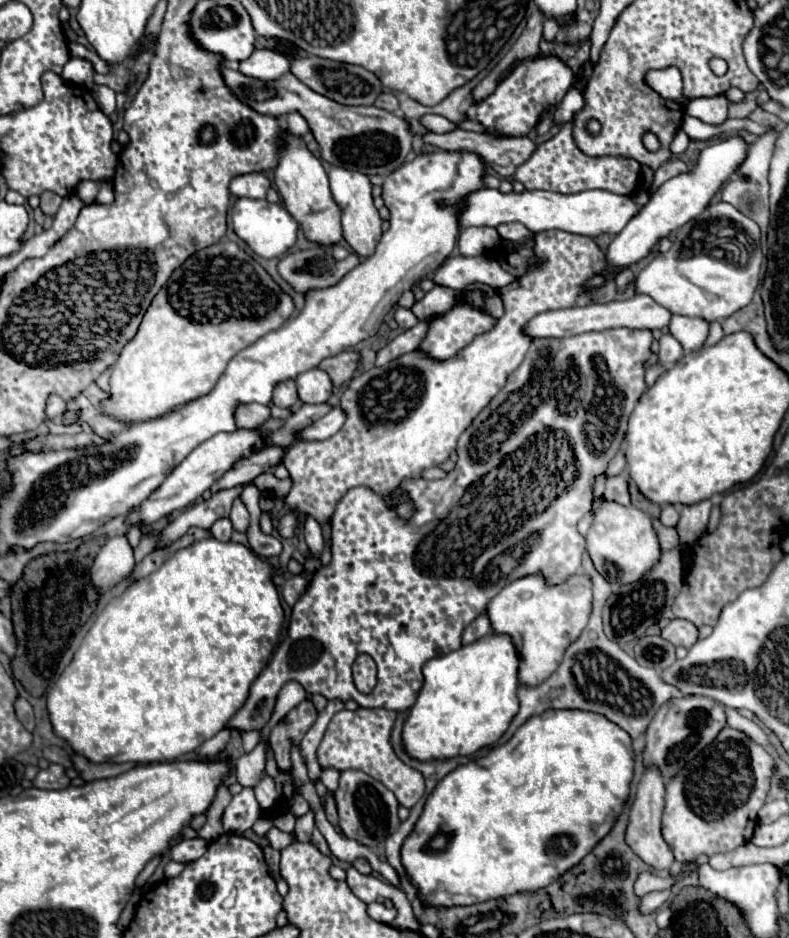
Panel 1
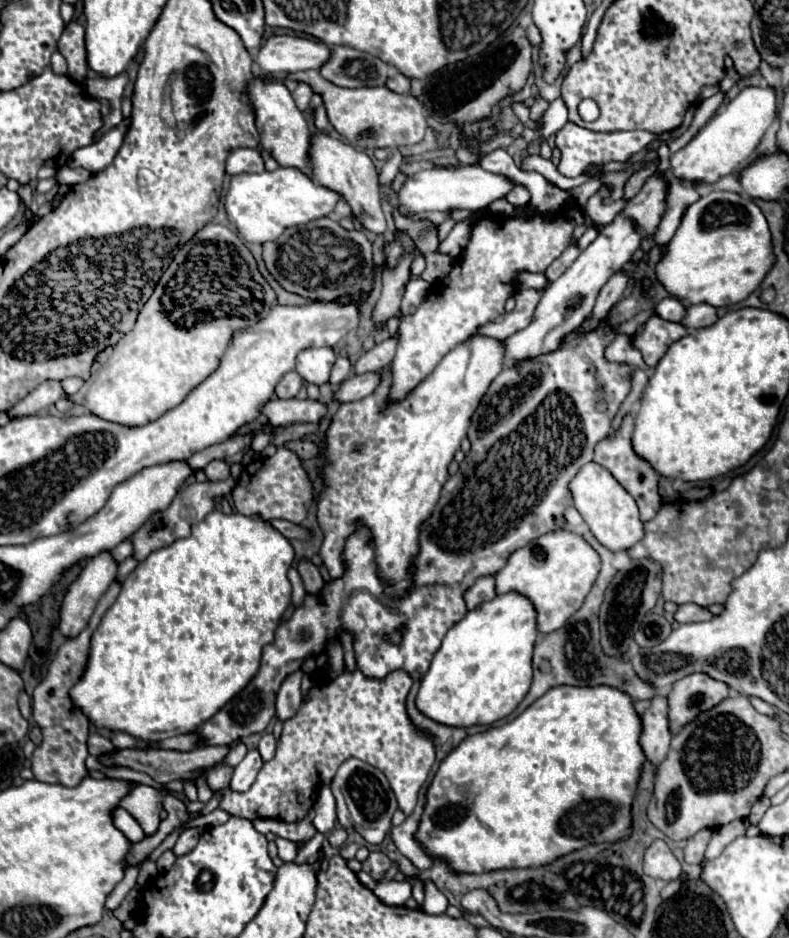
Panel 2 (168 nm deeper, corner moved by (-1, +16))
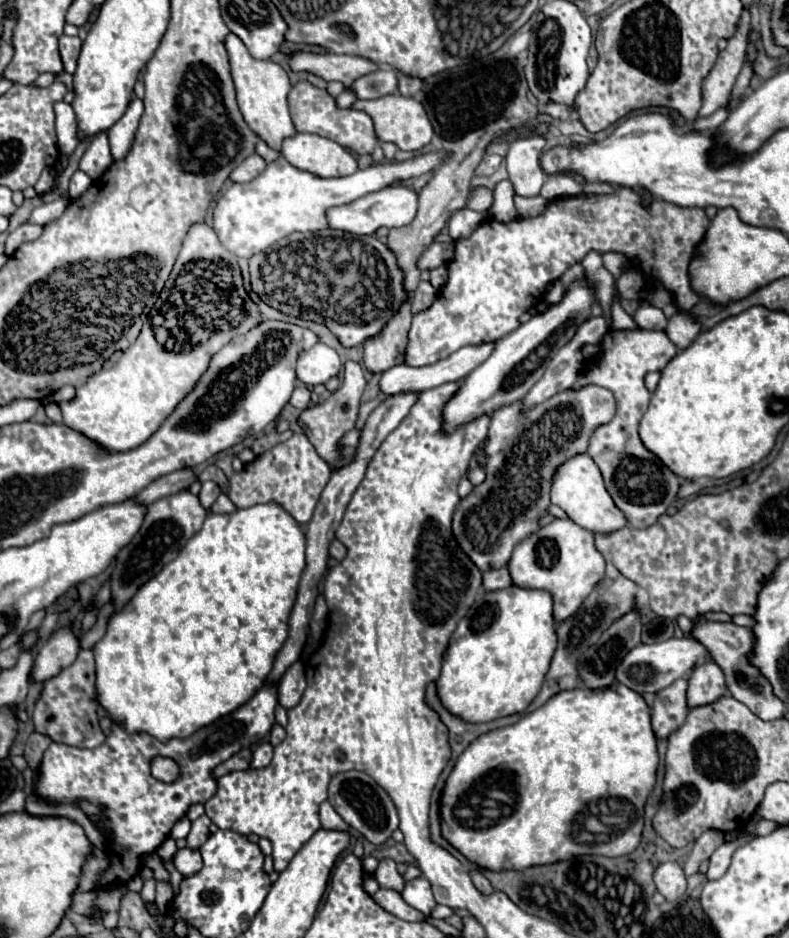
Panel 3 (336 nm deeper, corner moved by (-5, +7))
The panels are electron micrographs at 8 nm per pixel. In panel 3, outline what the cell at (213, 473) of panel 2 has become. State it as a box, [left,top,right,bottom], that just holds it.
[199,481,221,509]

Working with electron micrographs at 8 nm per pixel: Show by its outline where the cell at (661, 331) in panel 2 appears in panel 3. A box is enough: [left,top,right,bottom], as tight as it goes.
[573,329,679,529]

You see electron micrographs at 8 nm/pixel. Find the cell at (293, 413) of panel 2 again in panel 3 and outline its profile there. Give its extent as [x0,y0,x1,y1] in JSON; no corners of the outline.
[299,361,365,465]

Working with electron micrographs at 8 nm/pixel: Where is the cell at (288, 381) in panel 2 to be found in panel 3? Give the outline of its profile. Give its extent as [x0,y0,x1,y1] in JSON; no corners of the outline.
[289,383,311,409]

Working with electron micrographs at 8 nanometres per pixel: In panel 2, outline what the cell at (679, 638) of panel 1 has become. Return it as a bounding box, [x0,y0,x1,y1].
[675,604,715,624]

